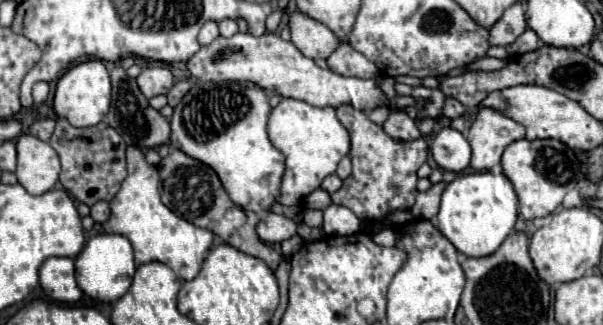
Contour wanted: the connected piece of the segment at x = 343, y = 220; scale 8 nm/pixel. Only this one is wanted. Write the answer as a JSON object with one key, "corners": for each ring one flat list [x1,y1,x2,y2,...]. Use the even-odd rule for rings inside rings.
{"corners":[[330,205,324,211,324,233,326,235,352,235,356,231,360,231,362,221,348,209,342,205]]}

